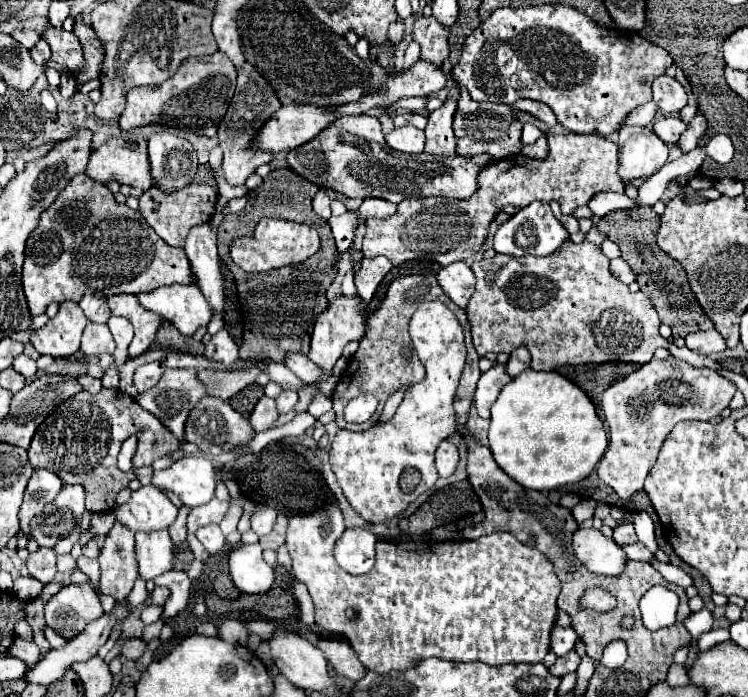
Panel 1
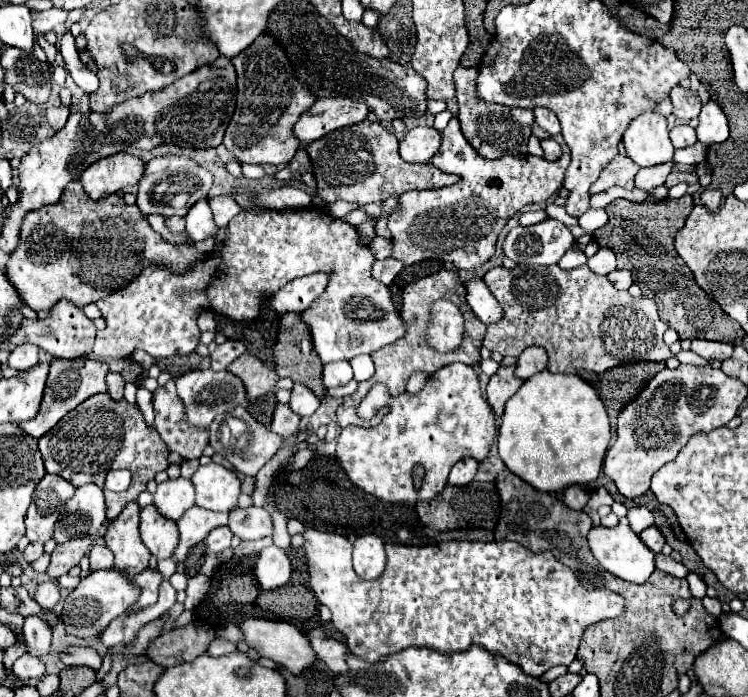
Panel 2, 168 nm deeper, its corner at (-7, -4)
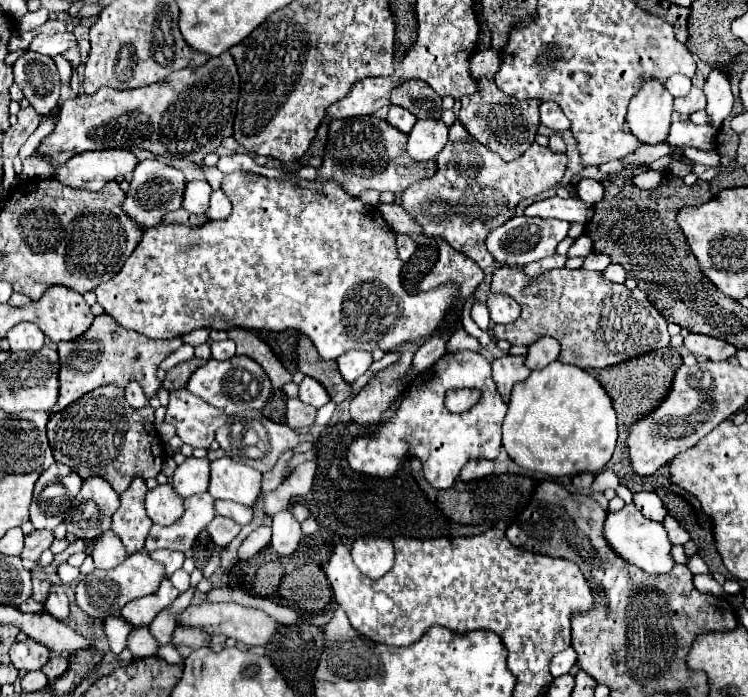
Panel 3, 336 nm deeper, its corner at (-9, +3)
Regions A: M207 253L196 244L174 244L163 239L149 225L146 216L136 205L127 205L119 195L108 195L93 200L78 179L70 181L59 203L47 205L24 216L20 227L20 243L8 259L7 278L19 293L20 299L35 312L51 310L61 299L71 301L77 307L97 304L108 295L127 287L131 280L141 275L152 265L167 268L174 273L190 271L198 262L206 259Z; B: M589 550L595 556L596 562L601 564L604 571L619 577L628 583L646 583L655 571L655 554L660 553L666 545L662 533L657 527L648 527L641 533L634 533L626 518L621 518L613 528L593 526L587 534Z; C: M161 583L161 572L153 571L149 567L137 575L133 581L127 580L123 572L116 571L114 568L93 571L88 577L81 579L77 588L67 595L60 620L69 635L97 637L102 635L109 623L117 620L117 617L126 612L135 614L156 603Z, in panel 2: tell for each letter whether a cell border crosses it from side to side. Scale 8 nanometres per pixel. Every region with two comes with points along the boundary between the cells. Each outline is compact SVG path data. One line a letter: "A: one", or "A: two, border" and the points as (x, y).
A: one
B: two, border (638, 534), (641, 541), (654, 554)
C: two, border (133, 581), (139, 588), (139, 594), (128, 611)

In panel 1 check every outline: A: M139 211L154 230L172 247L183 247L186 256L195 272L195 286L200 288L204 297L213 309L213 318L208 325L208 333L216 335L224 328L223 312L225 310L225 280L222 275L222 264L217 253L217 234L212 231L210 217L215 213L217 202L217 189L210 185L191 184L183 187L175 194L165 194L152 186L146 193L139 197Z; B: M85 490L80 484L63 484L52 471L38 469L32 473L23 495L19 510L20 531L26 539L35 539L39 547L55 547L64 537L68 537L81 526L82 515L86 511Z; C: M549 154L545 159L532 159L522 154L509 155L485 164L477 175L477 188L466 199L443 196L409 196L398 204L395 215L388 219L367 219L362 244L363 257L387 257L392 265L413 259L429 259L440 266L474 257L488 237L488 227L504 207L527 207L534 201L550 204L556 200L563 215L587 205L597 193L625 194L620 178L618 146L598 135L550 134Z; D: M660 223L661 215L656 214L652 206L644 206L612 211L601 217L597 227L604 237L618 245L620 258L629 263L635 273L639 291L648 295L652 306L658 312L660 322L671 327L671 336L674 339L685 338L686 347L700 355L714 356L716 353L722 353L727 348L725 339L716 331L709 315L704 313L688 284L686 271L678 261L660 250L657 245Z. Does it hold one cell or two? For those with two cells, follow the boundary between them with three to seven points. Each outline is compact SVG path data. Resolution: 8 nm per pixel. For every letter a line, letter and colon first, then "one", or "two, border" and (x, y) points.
A: two, border (208, 222), (196, 223), (192, 226), (184, 236), (183, 246)
B: two, border (63, 484), (55, 497), (30, 520), (30, 534), (33, 537)
C: one
D: two, border (714, 328), (689, 332), (684, 337)

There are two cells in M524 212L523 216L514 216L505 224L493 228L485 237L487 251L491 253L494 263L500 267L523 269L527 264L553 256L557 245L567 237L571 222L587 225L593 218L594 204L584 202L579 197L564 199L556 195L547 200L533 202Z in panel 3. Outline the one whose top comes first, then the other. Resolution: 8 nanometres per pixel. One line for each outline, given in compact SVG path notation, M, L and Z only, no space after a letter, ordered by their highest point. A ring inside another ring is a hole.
M556 195L547 200L533 202L524 212L524 215L529 217L551 218L587 225L593 218L594 204L584 202L579 197L564 199Z
M514 216L501 224L498 228L493 228L489 235L485 237L487 251L491 253L494 263L498 266L508 266L508 268L523 269L527 264L538 262L546 256L553 256L557 245L567 237L570 223L565 220L551 218L539 218L529 216Z

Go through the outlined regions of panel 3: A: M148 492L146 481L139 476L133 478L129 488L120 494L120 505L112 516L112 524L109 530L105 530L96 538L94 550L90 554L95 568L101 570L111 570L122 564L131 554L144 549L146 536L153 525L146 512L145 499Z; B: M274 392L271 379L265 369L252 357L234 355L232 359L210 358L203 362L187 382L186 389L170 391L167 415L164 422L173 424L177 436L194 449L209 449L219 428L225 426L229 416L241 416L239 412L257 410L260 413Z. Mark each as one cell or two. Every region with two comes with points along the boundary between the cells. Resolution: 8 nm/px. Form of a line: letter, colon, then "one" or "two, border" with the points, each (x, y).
A: two, border (109, 529), (118, 537), (129, 555)
B: two, border (185, 389), (221, 409), (228, 416)

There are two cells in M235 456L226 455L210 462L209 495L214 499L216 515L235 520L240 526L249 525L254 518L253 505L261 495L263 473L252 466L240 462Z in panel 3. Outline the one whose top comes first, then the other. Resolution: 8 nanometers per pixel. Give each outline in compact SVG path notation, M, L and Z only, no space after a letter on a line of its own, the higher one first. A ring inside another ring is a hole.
M226 455L210 462L209 495L253 507L262 492L263 473L234 457Z
M214 499L214 508L216 515L235 520L242 527L249 525L254 518L253 507L242 506L238 502L230 500Z

